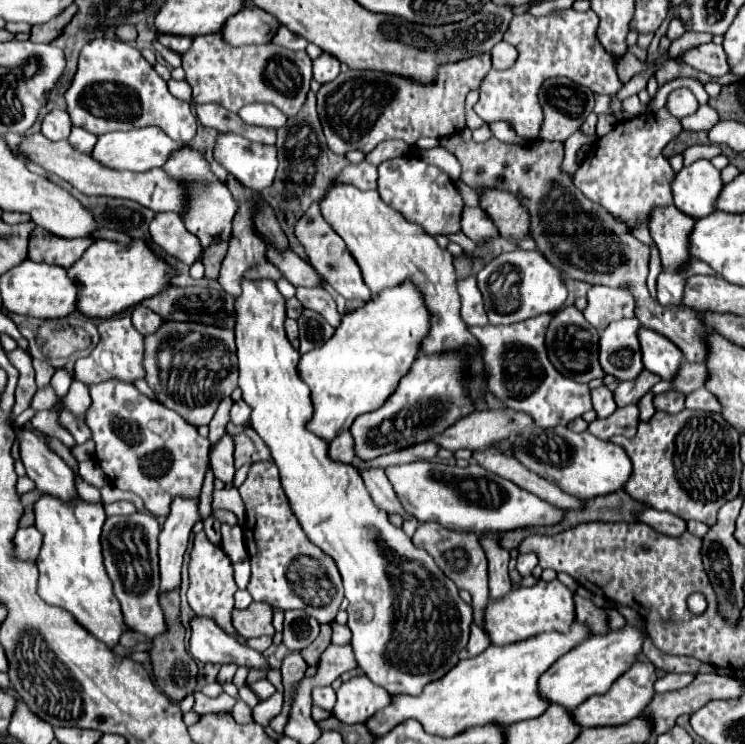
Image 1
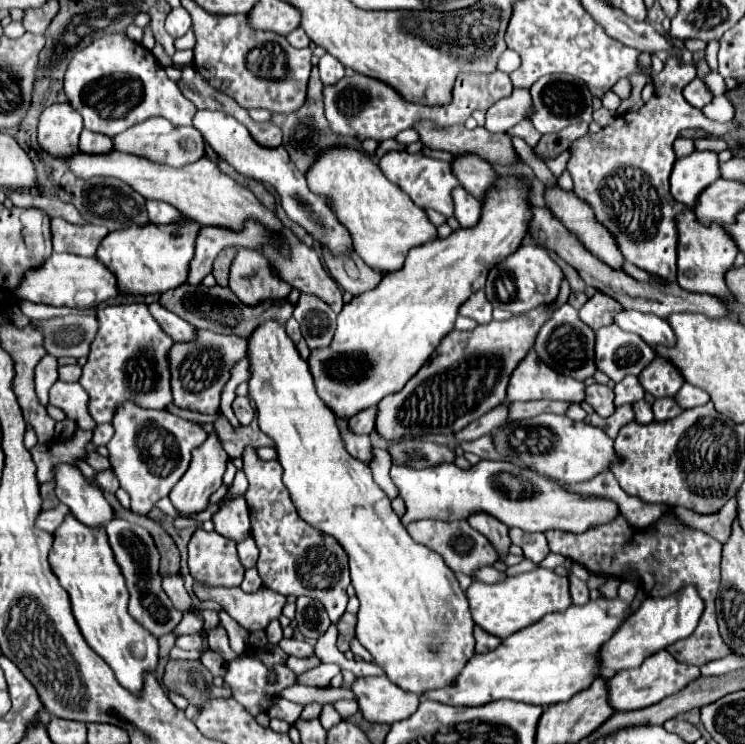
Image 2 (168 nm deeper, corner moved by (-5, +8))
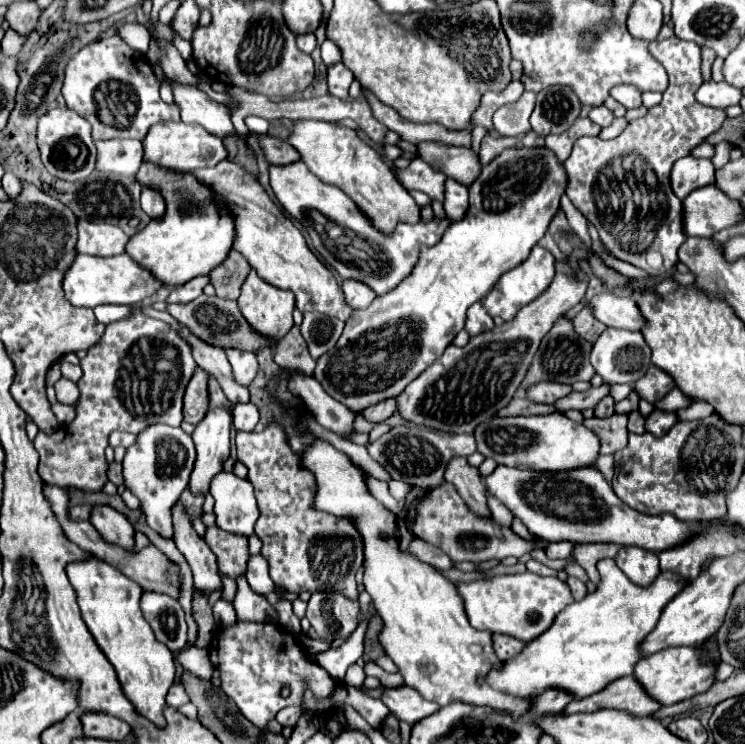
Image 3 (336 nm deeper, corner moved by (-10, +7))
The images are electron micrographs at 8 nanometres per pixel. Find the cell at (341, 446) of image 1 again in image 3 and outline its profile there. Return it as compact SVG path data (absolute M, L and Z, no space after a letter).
M388 398L388 400L382 400L382 402L374 404L374 406L368 406L368 408L362 410L360 414L362 414L368 422L372 422L372 424L380 424L380 422L388 420L394 412L396 412L396 400L394 400L394 398Z

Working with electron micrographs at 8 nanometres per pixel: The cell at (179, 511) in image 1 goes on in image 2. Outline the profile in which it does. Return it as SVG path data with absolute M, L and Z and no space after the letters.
M209 433L205 443L195 447L193 451L193 457L191 457L191 465L187 469L187 473L179 479L179 483L173 487L173 491L169 493L169 499L171 503L175 505L175 509L183 515L183 517L189 517L193 513L199 513L203 509L207 509L209 505L209 495L215 493L219 487L221 487L221 479L223 479L223 473L225 473L225 465L227 465L227 453L223 451L223 445L221 441L217 439L217 433Z

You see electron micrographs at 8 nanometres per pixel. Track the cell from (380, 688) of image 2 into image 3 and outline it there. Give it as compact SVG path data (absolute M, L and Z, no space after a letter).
M398 686L398 688L384 688L380 700L390 708L390 712L408 724L414 724L416 720L422 720L424 716L430 716L430 712L436 712L440 706L424 700L414 688Z

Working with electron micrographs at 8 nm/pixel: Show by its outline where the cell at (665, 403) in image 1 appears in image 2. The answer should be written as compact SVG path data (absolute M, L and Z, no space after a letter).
M663 397L663 399L655 399L653 413L655 413L655 421L667 421L679 415L681 407L671 397Z

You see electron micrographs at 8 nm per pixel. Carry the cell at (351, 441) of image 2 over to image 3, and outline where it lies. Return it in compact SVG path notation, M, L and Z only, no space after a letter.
M296 374L290 384L292 392L302 396L300 400L306 402L306 406L316 414L316 422L338 436L350 438L356 434L354 422L356 422L356 412L334 400L330 394L324 392L324 388L314 380L314 376L304 376Z

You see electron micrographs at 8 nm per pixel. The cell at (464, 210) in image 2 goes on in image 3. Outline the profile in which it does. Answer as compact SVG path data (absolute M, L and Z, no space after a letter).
M452 178L446 180L444 210L452 222L462 220L466 216L466 210L468 210L468 188Z

